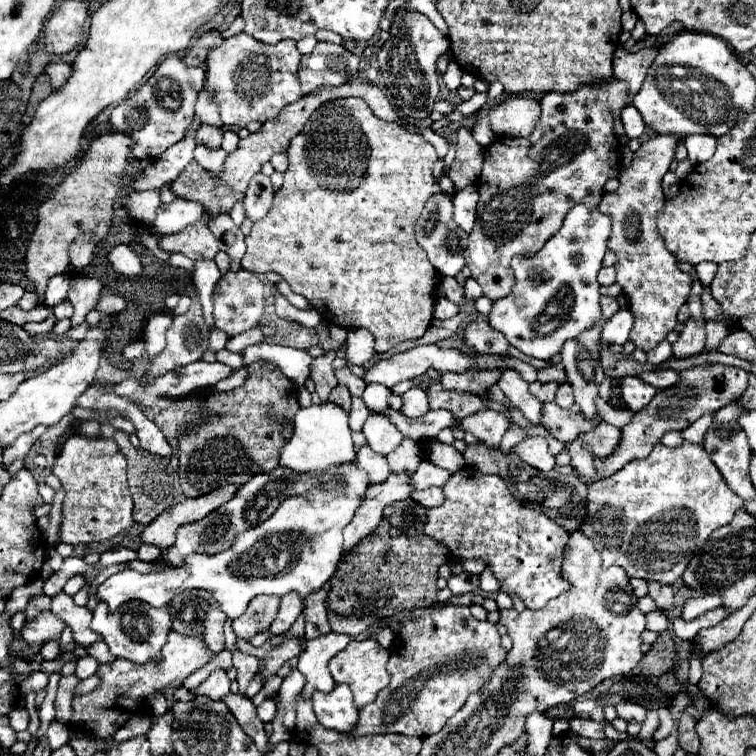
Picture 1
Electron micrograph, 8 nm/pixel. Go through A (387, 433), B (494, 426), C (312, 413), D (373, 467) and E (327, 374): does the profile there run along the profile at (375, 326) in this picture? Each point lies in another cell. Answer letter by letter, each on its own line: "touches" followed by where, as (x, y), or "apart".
A: apart
B: apart
C: apart
D: apart
E: apart

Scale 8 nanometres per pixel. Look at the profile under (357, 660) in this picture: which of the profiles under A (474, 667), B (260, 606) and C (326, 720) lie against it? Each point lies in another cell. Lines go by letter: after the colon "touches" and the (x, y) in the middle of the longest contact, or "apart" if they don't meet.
A: touches (387, 683)
B: apart
C: touches (351, 693)

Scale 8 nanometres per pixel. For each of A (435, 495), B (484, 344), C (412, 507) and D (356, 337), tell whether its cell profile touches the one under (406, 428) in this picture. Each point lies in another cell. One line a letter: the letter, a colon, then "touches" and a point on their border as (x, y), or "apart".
A: apart
B: apart
C: apart
D: apart

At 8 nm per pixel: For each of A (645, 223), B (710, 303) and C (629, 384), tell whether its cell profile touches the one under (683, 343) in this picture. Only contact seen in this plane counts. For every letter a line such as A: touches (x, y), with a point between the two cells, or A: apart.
A: touches (689, 291)
B: touches (702, 304)
C: apart

